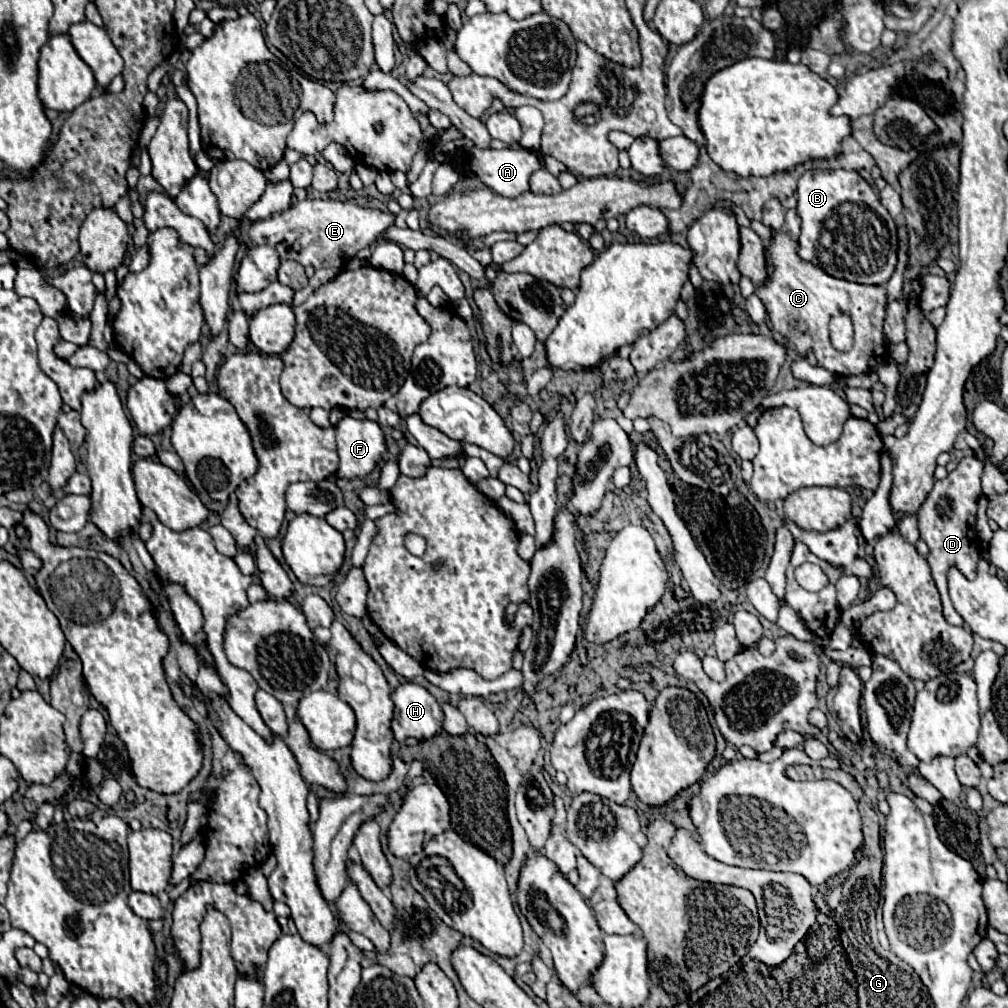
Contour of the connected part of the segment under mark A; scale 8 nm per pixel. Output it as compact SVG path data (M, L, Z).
M471 148L467 152L469 156L469 168L471 172L485 184L489 186L491 190L495 190L497 194L501 196L509 196L509 198L515 198L523 192L529 190L529 176L539 170L543 164L541 164L541 158L535 154L535 152L529 152L525 148L503 148L503 150L491 150L491 148Z

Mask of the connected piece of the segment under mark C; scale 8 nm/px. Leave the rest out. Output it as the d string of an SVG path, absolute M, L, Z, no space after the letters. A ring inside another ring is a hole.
M773 232L771 240L765 246L765 260L767 266L773 268L773 272L767 276L765 284L755 288L755 294L767 308L771 328L793 344L797 356L807 358L807 352L813 352L819 364L837 376L871 372L887 358L883 340L887 296L883 286L857 284L821 272L817 264L801 260L801 256L797 254L797 242L787 232ZM837 312L849 312L853 316L855 342L849 352L835 350L829 340L829 320Z

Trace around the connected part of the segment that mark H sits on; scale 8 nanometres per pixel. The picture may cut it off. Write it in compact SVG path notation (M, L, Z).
M403 682L393 690L391 700L395 704L391 730L399 744L403 744L407 738L433 738L437 730L441 730L441 706L423 686Z

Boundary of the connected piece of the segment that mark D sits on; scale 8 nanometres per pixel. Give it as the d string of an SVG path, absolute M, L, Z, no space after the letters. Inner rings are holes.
M975 456L963 458L953 472L945 480L935 480L933 490L929 492L927 500L919 508L919 532L921 538L931 548L929 554L929 566L933 572L933 580L939 588L941 602L943 602L943 616L953 626L963 626L963 618L955 612L949 592L947 592L947 572L949 568L957 568L967 580L973 580L977 576L977 560L979 560L979 544L977 544L977 530L975 530L975 518L977 518L977 498L981 492L981 470L983 462L979 462Z

